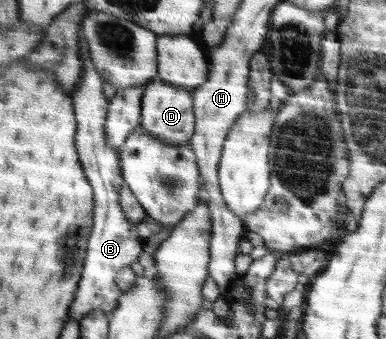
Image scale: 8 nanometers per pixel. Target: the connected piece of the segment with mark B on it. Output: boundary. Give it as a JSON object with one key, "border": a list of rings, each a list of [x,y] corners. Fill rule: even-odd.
{"border":[[[82,23],[78,28],[78,37],[80,37],[79,55],[82,76],[71,93],[77,121],[75,141],[80,164],[82,164],[84,176],[92,186],[94,198],[93,225],[87,243],[84,271],[76,291],[76,305],[72,305],[72,319],[79,323],[92,312],[100,311],[110,315],[115,311],[123,297],[120,287],[116,285],[116,275],[124,267],[138,262],[138,255],[142,255],[142,241],[140,241],[138,225],[127,217],[120,205],[119,192],[126,184],[123,180],[122,161],[120,161],[119,150],[110,146],[107,141],[108,99],[104,97],[102,76],[96,70],[96,63],[88,52],[88,42],[84,38]]]}

